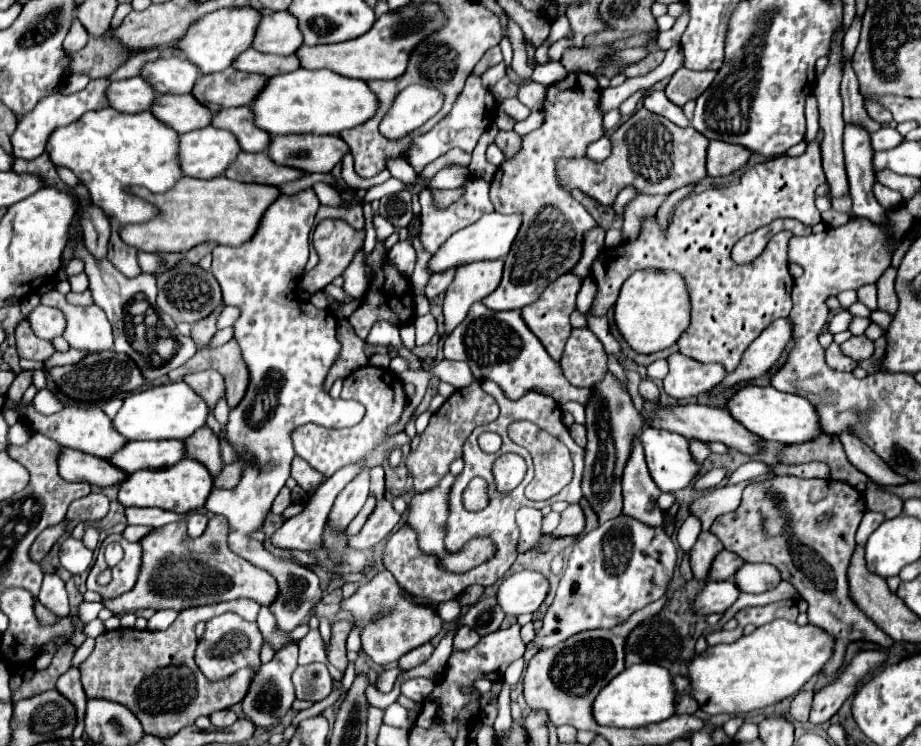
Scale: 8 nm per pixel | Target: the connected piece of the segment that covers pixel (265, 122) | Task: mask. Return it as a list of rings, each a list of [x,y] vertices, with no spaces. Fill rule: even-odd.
[[[299,68],[269,80],[265,90],[251,104],[255,124],[265,132],[277,134],[341,134],[375,116],[379,98],[365,80],[353,80],[329,70]]]

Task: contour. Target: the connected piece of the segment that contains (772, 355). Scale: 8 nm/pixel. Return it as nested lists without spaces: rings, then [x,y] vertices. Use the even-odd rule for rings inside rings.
[[[779,318],[771,322],[767,330],[761,332],[761,336],[747,348],[739,368],[731,376],[727,376],[719,386],[709,390],[709,396],[717,396],[721,394],[721,390],[737,382],[767,374],[775,366],[775,362],[781,358],[785,346],[791,342],[791,332],[793,332],[793,324],[789,318]]]

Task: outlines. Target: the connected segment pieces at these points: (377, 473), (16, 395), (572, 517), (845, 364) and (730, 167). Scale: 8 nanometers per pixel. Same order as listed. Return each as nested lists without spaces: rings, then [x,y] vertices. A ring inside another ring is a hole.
[[[377,466],[371,470],[371,494],[375,496],[375,502],[383,500],[387,492],[387,484],[385,484],[385,470],[383,466]]]
[[[27,370],[27,372],[17,374],[17,378],[13,380],[13,384],[11,384],[9,392],[7,392],[7,398],[9,398],[11,402],[19,402],[21,396],[23,396],[23,392],[25,392],[29,386],[31,386],[31,372]]]
[[[569,504],[561,512],[561,522],[551,536],[577,536],[585,528],[585,514],[579,504]]]
[[[833,342],[827,350],[825,350],[825,358],[827,358],[827,364],[829,364],[831,368],[835,368],[835,370],[845,370],[845,372],[851,372],[851,370],[857,366],[857,362],[855,362],[853,358],[843,356],[841,346],[839,346],[839,344],[835,344],[835,342]]]
[[[711,140],[707,148],[707,174],[727,176],[747,164],[751,152],[739,148],[739,144],[723,144],[721,140]]]

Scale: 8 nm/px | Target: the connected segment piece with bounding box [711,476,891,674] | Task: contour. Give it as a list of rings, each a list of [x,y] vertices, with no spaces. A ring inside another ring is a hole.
[[[773,476],[761,482],[749,482],[743,490],[741,506],[735,512],[721,514],[715,518],[711,532],[723,542],[723,546],[739,556],[743,556],[745,562],[769,562],[781,570],[783,580],[789,580],[801,594],[803,600],[809,604],[809,624],[815,624],[829,634],[835,636],[835,654],[831,662],[823,668],[825,674],[833,674],[843,666],[843,652],[845,646],[853,640],[869,640],[877,642],[883,648],[891,646],[891,638],[881,632],[849,598],[849,586],[845,582],[847,578],[847,564],[855,550],[855,532],[859,528],[859,522],[865,514],[865,498],[863,494],[843,482],[837,480],[819,480],[819,478],[797,478],[797,476]],[[833,512],[833,520],[829,524],[817,524],[815,518],[819,514]]]

